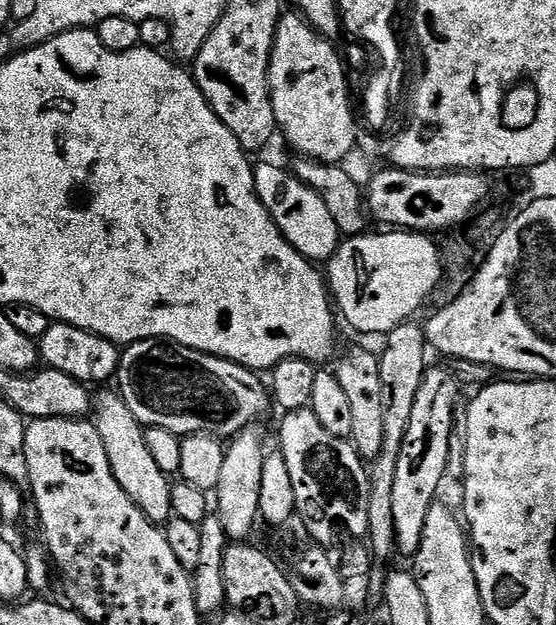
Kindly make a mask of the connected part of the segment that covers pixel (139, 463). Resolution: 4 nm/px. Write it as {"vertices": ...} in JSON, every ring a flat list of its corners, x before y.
{"vertices":[[100,389,95,392,92,401,92,415,98,429,98,437,102,437,102,445,106,445,106,457,110,457,110,469,114,469,114,477,118,477,118,485,122,485,122,489,126,489,126,497,130,497,130,501,134,501,134,505,138,505,138,509,142,509,142,513,151,523,167,524,168,520,173,518,173,480,166,473,162,473,162,469,158,469,158,464,150,454,150,448,146,446,146,437,144,436,146,428,143,423,138,421,138,417,134,417,134,413,130,413,130,405,126,405,119,390,104,390,108,389]]}

